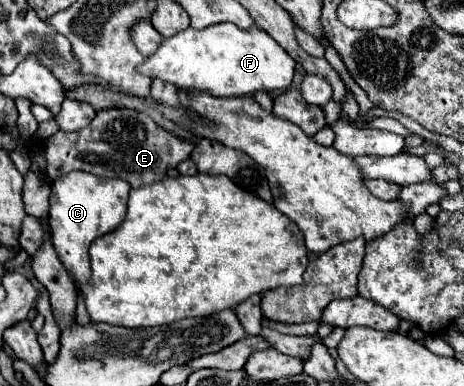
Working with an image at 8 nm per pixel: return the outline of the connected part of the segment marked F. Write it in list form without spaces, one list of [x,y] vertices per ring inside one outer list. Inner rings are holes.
[[[218,23],[204,29],[180,31],[178,35],[164,39],[154,55],[150,55],[142,67],[142,75],[162,79],[176,87],[210,91],[218,97],[252,95],[254,91],[278,91],[288,89],[294,77],[294,59],[260,27],[240,29],[234,23]]]

